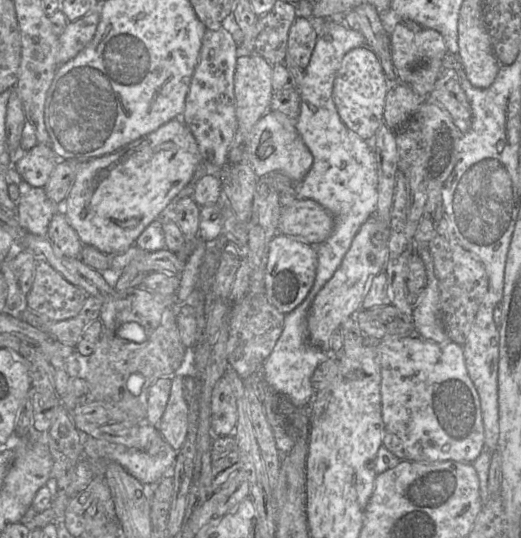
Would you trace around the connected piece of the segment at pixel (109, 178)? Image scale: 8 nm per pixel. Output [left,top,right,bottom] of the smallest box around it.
[62,120,202,255]

